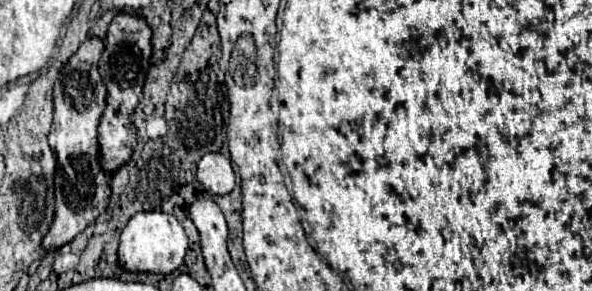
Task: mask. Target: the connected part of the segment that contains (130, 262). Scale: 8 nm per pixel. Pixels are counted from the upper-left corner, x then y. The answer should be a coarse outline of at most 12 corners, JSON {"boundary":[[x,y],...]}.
{"boundary":[[163,211],[131,217],[119,259],[129,271],[173,273],[187,235]]}

